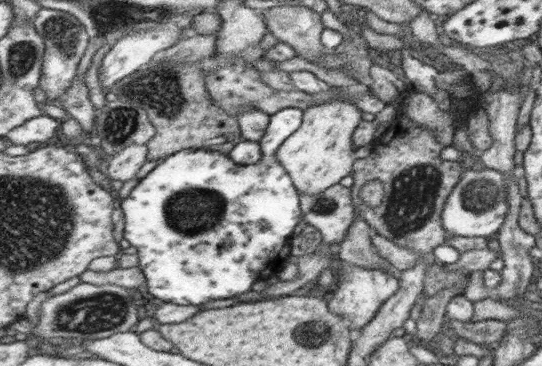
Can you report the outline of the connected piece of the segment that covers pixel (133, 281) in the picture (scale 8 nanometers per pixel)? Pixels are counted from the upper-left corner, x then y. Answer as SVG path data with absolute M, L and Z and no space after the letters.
M138 266L129 268L117 267L109 272L95 272L95 270L87 269L82 272L80 278L85 283L95 285L115 284L132 291L146 284L146 276Z

